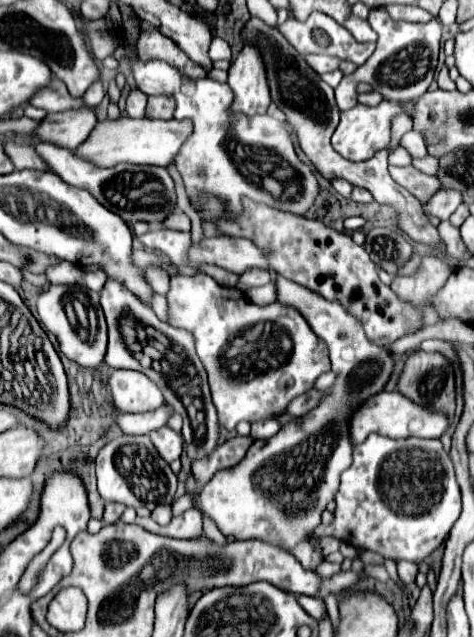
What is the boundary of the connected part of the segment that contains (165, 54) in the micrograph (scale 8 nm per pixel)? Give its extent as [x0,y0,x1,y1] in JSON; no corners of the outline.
[139,21,205,77]

